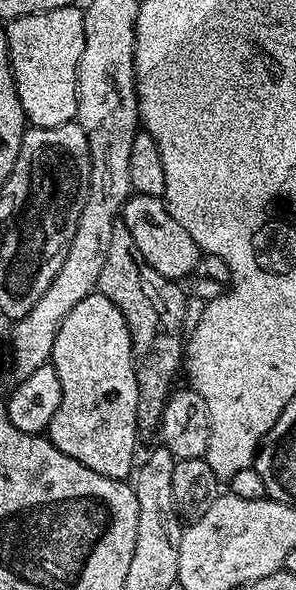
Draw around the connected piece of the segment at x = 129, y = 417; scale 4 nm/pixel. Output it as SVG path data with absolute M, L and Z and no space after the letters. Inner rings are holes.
M92 293L81 301L77 301L77 305L73 305L73 309L69 309L65 321L61 321L61 325L57 329L57 341L53 341L50 364L54 367L57 377L61 377L61 405L57 405L57 413L53 413L53 421L49 428L51 443L57 449L61 449L61 453L73 457L73 461L81 461L81 465L93 469L93 473L101 473L101 477L126 480L132 474L137 463L135 439L137 440L139 435L139 426L137 425L137 401L139 398L137 397L137 381L135 380L135 360L131 358L131 334L121 309L117 309L117 305L113 305L113 301L109 301L109 297L98 293Z

